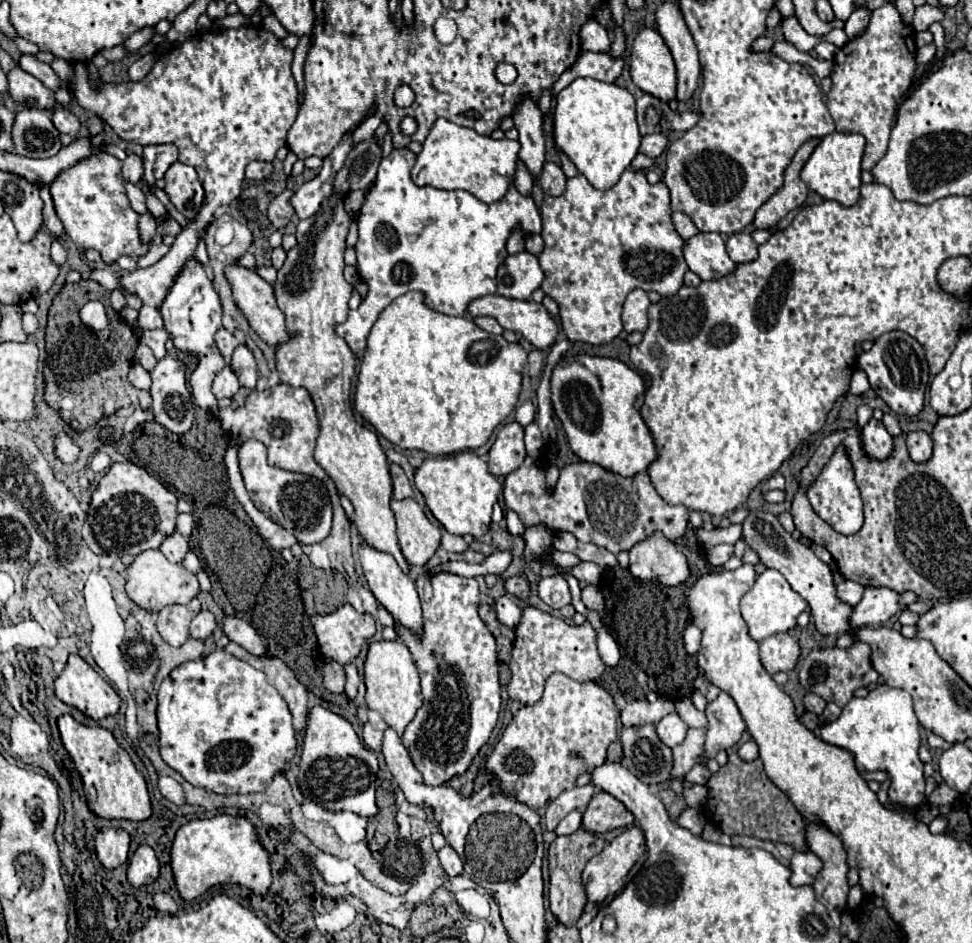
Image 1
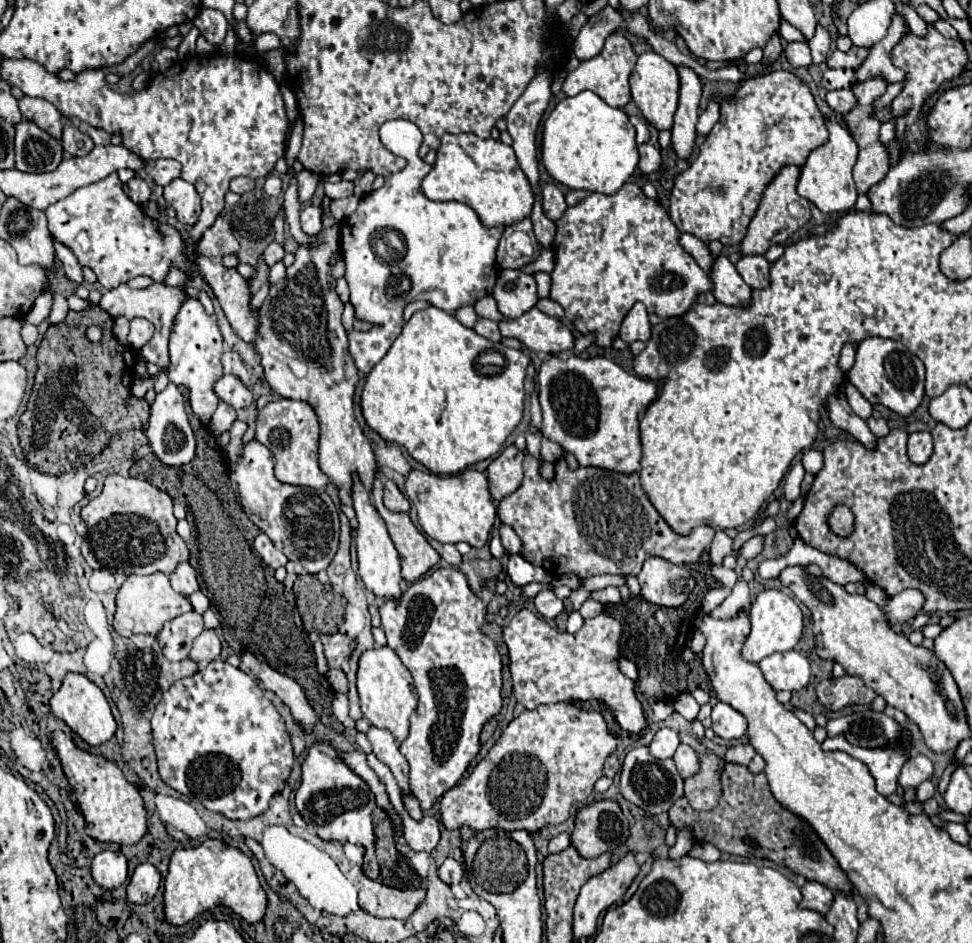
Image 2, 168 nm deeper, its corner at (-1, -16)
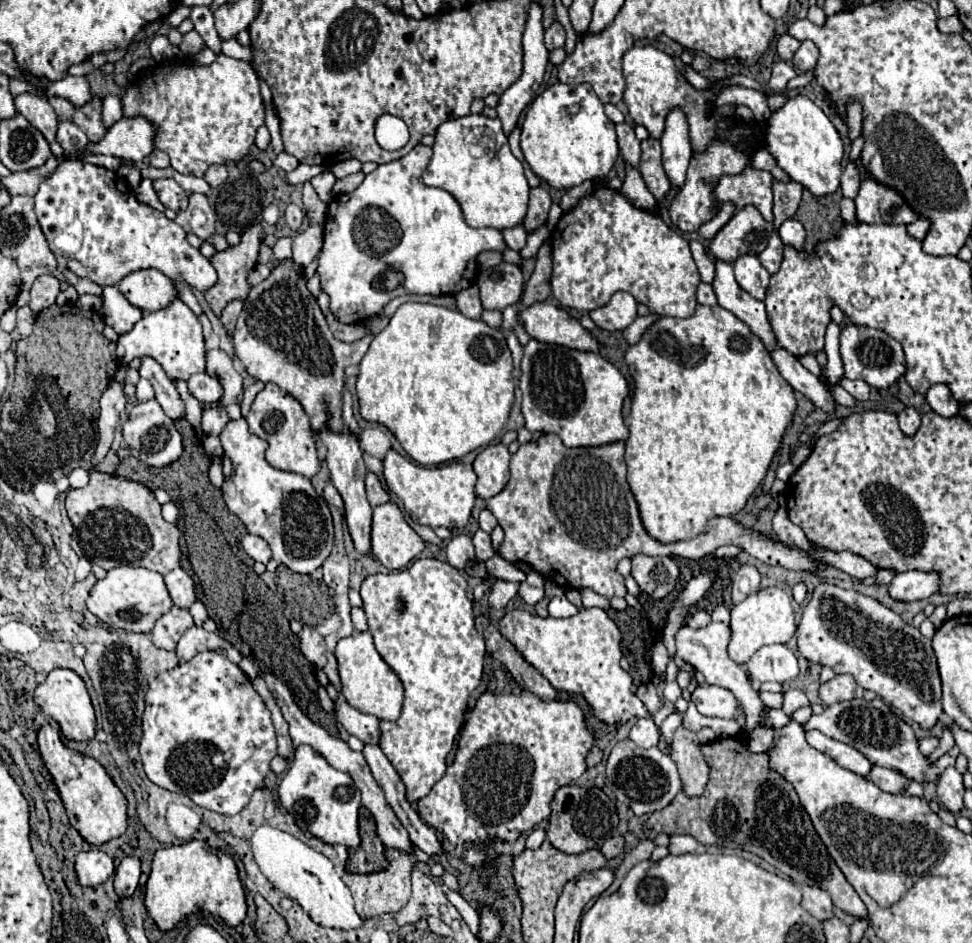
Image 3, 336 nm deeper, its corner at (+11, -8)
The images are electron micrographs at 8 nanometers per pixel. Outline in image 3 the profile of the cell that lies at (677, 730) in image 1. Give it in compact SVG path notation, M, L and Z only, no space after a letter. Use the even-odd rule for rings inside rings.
M639 718L637 724L633 724L629 738L639 746L639 748L651 748L659 744L659 728L651 718Z

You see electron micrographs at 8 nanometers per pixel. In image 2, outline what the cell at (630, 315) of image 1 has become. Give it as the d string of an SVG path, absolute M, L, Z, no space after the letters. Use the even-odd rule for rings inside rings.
M637 302L625 316L621 330L619 330L619 338L627 344L635 342L635 340L643 340L647 342L651 336L651 324L647 318L647 310L641 302Z

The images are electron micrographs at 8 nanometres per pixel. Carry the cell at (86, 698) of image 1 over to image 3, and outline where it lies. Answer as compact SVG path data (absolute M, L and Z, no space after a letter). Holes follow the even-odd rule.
M57 668L57 670L49 672L47 680L37 686L33 700L45 714L49 714L51 718L55 718L59 722L65 738L69 738L69 740L91 740L91 738L95 738L95 728L97 728L95 708L91 704L91 696L85 688L85 682L73 670Z

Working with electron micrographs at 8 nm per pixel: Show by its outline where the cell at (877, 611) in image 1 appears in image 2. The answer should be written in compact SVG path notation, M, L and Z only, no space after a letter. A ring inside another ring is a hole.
M907 588L905 592L893 596L887 606L885 606L885 616L887 616L887 622L891 626L895 624L903 624L907 620L911 620L917 612L921 612L925 604L925 596L921 596L921 592L913 590L913 588Z

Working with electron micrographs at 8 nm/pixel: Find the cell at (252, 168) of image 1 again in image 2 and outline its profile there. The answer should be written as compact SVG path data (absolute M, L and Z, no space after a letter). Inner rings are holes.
M245 176L233 178L233 180L229 182L229 190L231 190L231 192L237 192L237 194L249 192L249 190L253 190L253 180L251 180L251 178L245 178Z

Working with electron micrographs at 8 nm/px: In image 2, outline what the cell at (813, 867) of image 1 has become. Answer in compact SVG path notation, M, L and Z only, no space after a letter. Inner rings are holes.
M807 882L801 892L803 892L801 908L809 908L819 914L825 914L829 910L829 904L833 904L833 896L835 896L833 890L829 890L819 882Z

